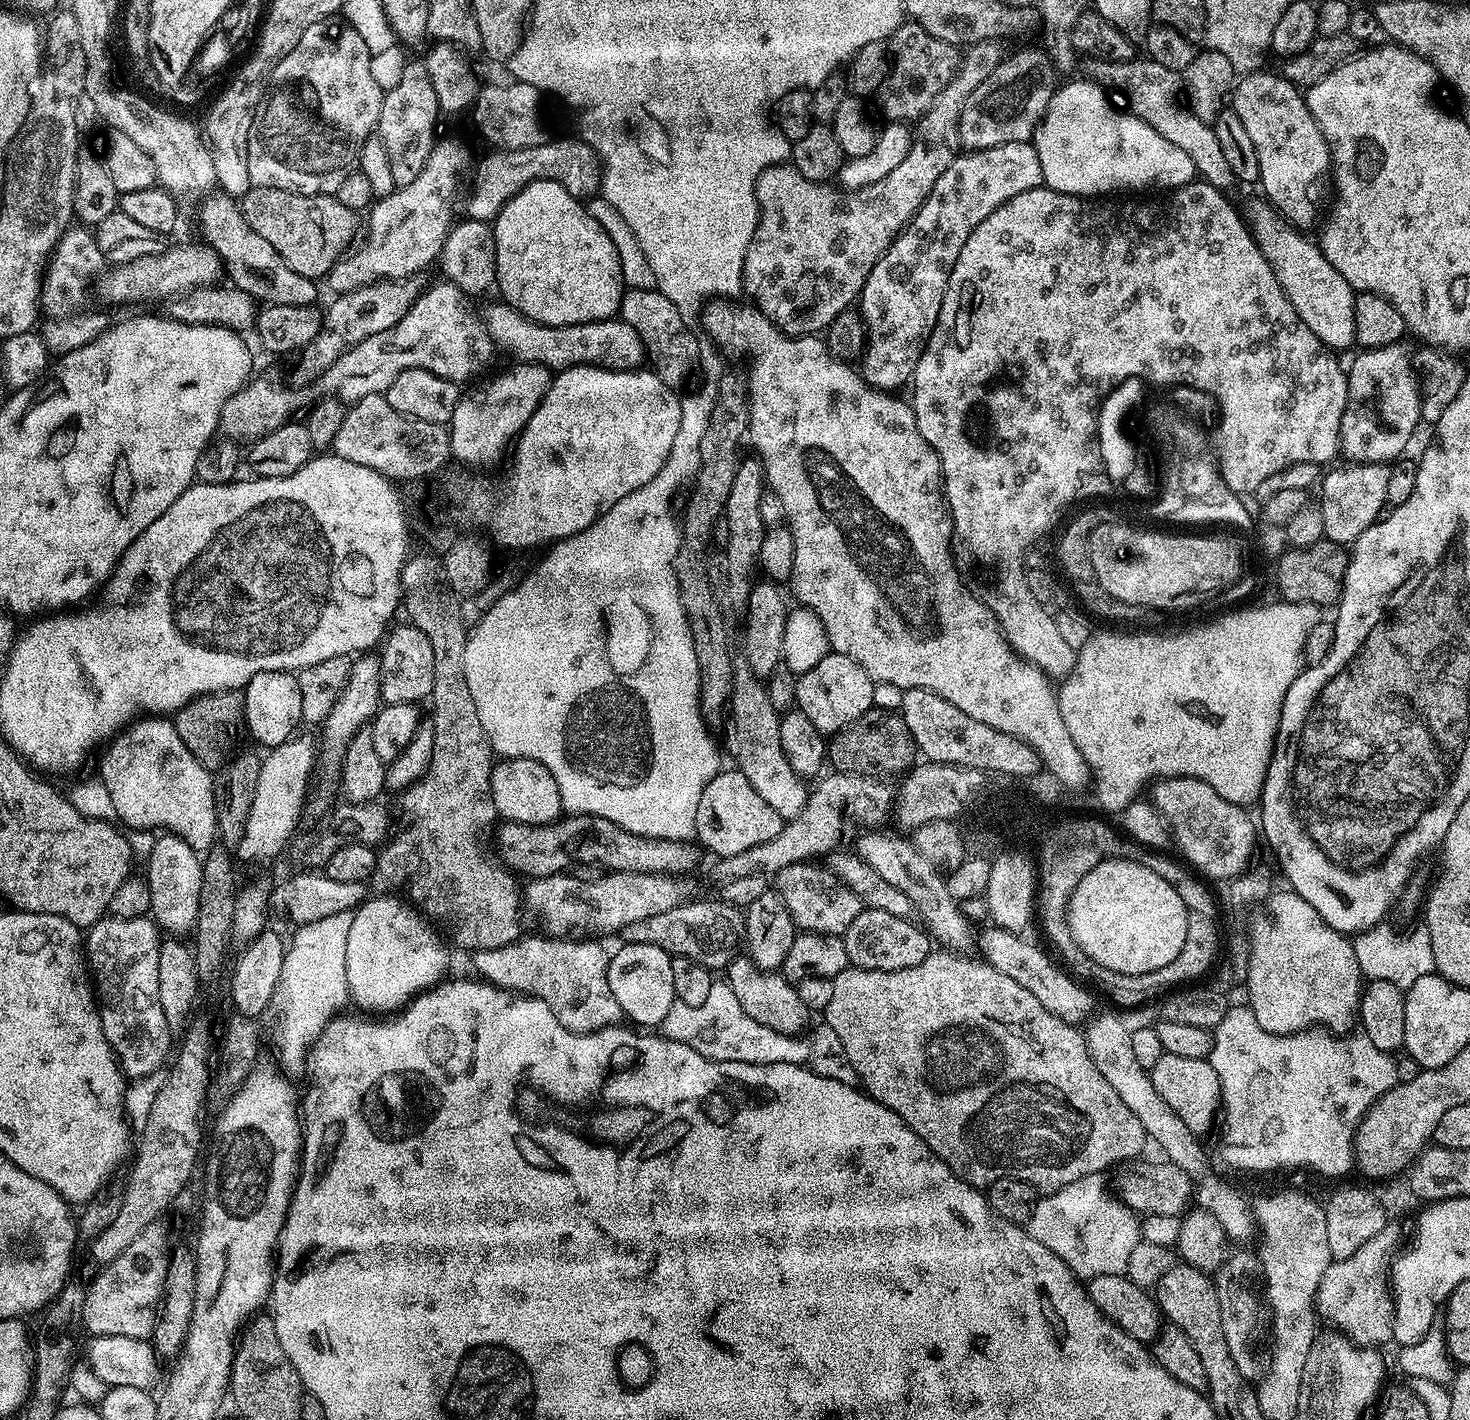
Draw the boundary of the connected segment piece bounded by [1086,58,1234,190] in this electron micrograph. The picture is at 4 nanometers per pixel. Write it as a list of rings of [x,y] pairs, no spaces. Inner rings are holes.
[[[1133,58],[1130,60],[1095,60],[1089,59],[1087,79],[1099,84],[1113,93],[1121,92],[1128,99],[1127,107],[1133,116],[1142,118],[1166,142],[1174,142],[1178,150],[1188,155],[1194,162],[1199,179],[1205,184],[1212,184],[1221,190],[1228,190],[1234,184],[1234,177],[1222,149],[1218,146],[1218,138],[1211,124],[1199,120],[1186,103],[1186,85],[1181,73],[1170,70],[1170,66],[1162,66],[1162,62],[1151,58]]]

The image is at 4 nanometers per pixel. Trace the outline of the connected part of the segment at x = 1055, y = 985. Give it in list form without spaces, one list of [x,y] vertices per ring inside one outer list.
[[[988,926],[984,929],[986,930],[981,938],[980,935],[978,938],[978,948],[980,944],[984,954],[983,959],[992,968],[1013,979],[1018,986],[1025,987],[1046,1010],[1050,1011],[1050,1014],[1062,1018],[1067,1024],[1080,1026],[1091,1019],[1095,1013],[1094,998],[1085,989],[1087,988],[1085,985],[1072,977],[1061,965],[1056,966],[1042,949],[1024,940],[1025,937],[1019,933],[995,926]]]

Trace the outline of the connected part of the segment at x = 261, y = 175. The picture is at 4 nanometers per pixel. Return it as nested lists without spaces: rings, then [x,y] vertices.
[[[329,18],[322,24],[310,26],[306,30],[306,34],[302,34],[302,38],[298,38],[298,46],[294,46],[294,50],[290,50],[290,54],[284,56],[274,66],[270,77],[270,87],[266,92],[266,99],[259,109],[252,138],[246,145],[248,149],[248,165],[250,166],[250,182],[253,186],[286,190],[294,194],[302,194],[303,196],[327,196],[329,194],[335,194],[338,186],[342,186],[342,181],[349,174],[359,169],[362,146],[366,142],[366,138],[370,138],[377,131],[385,94],[385,89],[383,87],[380,88],[375,74],[372,73],[372,61],[374,61],[374,55],[367,48],[366,42],[362,40],[357,30],[352,28],[348,23],[341,22],[336,18]]]

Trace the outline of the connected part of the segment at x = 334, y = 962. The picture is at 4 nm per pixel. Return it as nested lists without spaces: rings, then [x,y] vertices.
[[[352,912],[330,914],[318,922],[301,924],[287,941],[279,991],[284,992],[284,1017],[280,1020],[280,1064],[289,1077],[304,1076],[308,1054],[316,1039],[349,1003],[346,982],[346,938],[350,938]]]

